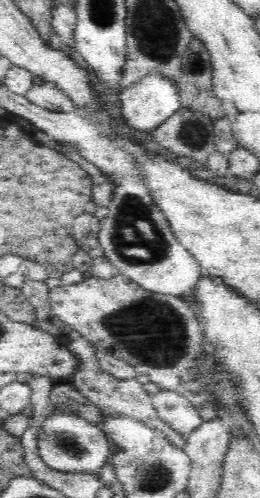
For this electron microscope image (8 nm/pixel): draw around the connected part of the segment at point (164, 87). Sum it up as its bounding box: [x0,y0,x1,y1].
[121,76,181,133]

